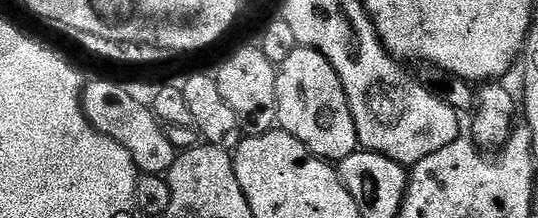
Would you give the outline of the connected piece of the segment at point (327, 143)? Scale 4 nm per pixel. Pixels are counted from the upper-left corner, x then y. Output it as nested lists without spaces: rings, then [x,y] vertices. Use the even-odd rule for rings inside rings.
[[[298,46],[277,66],[277,126],[298,138],[313,157],[324,162],[340,164],[357,153],[355,120],[347,104],[347,92],[343,92],[343,84],[327,56]]]

